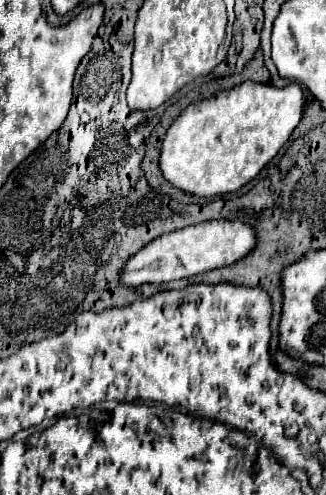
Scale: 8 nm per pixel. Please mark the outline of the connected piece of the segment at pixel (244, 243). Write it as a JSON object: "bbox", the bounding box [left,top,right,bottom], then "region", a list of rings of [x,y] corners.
{"bbox":[120,219,256,287],"region":[[[224,219],[204,221],[156,237],[126,261],[120,277],[124,285],[134,285],[134,287],[140,287],[144,283],[160,285],[168,281],[178,281],[184,277],[192,277],[196,273],[228,267],[240,261],[240,257],[252,253],[252,245],[256,245],[256,233],[252,233],[252,225],[244,225],[242,221],[224,221]]]}

